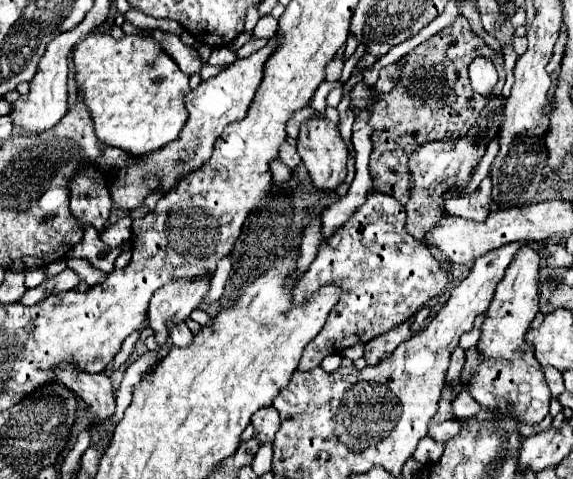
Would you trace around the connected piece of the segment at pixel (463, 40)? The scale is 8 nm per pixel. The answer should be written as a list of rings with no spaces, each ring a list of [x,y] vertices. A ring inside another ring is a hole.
[[[458,17],[450,27],[442,29],[414,51],[406,53],[400,65],[400,79],[396,81],[390,93],[378,93],[374,97],[374,87],[368,87],[360,81],[350,91],[350,109],[358,117],[364,109],[370,113],[372,127],[372,155],[370,155],[370,175],[374,179],[374,189],[386,195],[392,195],[402,205],[410,199],[410,169],[408,161],[412,151],[426,141],[454,141],[466,135],[466,129],[472,127],[488,99],[470,87],[468,65],[474,57],[490,57],[500,71],[500,83],[506,81],[502,73],[502,55],[498,55],[482,37],[478,37],[466,17]]]

